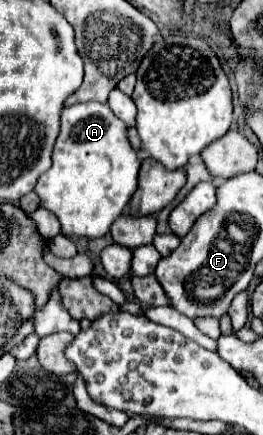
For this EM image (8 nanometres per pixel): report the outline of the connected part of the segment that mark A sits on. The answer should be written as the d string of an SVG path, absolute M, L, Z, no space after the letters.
M86 102L62 110L62 128L52 154L52 168L38 178L36 192L42 200L42 208L54 212L62 224L62 234L102 238L112 222L124 212L132 194L138 188L140 160L136 150L128 142L128 126L116 118L108 104Z

